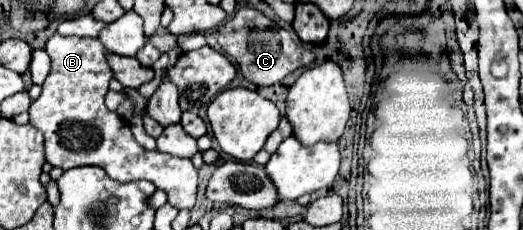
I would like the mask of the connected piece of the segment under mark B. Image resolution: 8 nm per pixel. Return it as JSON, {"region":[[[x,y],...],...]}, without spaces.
{"region":[[[54,33],[46,41],[46,53],[52,59],[52,71],[42,85],[42,95],[30,107],[30,123],[40,129],[46,139],[46,161],[62,169],[96,165],[120,183],[146,179],[168,193],[170,205],[192,209],[198,191],[198,171],[192,161],[158,153],[156,149],[146,151],[134,139],[130,123],[106,109],[104,97],[112,71],[106,63],[102,43],[90,37],[64,37]]]}

